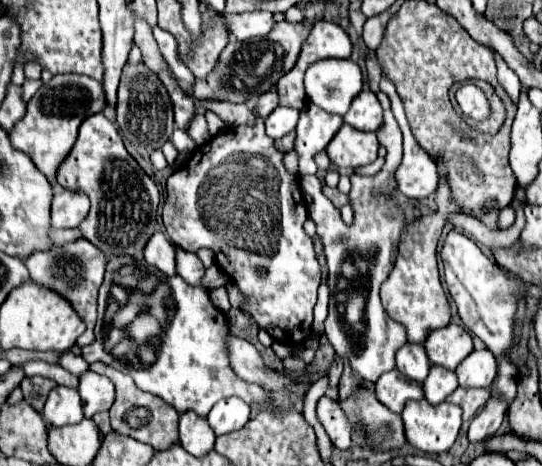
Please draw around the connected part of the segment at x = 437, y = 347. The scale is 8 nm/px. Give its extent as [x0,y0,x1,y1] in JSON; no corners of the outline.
[425,323,473,371]

